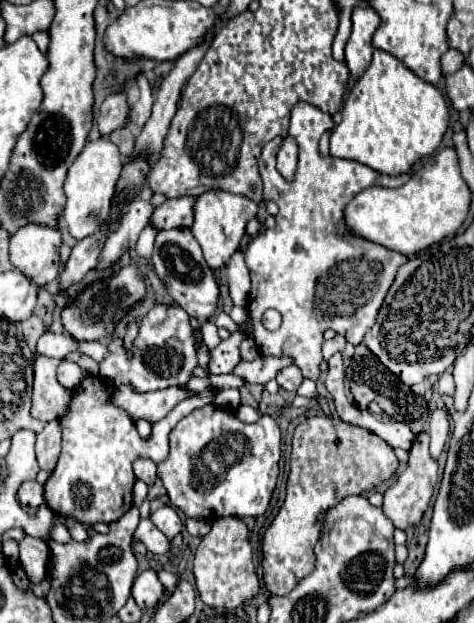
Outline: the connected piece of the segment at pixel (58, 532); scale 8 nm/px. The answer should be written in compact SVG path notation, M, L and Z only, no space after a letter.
M58 515L54 517L54 525L52 525L52 529L50 529L50 537L52 537L54 541L60 541L60 543L72 541L72 537L70 537L70 533L68 533L66 525L60 521L60 517L58 517Z

